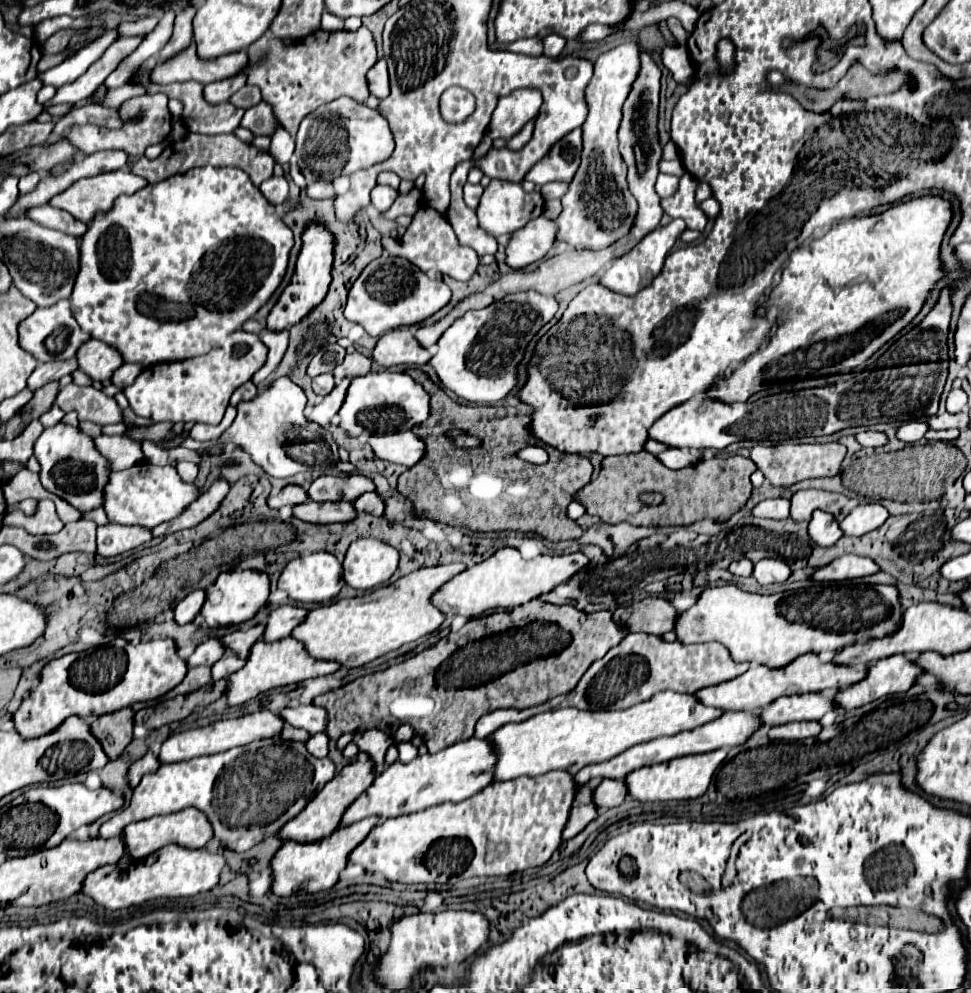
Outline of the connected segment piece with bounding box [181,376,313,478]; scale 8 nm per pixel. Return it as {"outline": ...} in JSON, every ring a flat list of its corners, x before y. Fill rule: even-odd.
{"outline":[[287,376,271,380,259,396,237,404,237,418,227,428,227,432,221,434,221,438,207,442,207,444,199,444,191,436,185,436,181,446,191,448,191,450,205,450,213,444,229,444,231,442,231,444,241,446,247,454,251,454,255,464,259,464,273,478,287,478,297,472,305,472,305,470,309,470,309,466,303,462,297,462,289,456,291,438,307,436,313,430,313,424,303,416,305,404,307,404,305,392,297,384,293,384]]}

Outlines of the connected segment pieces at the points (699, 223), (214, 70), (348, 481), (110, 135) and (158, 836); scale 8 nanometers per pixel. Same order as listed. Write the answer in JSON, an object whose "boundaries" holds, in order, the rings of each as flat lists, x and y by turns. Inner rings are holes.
{"boundaries":[[[685,172,679,180,677,192,673,194,673,198,665,198,661,202,661,208,671,218,683,218,687,222,689,230,703,232,703,228,707,224,707,216,697,208,695,188,697,188,697,180]],[[193,42,169,58,163,64,155,64,151,70,151,82,153,84,171,84,171,82,187,82,195,80,199,84,209,84,221,78,227,78,229,74,237,74,237,70,245,68,247,64,247,52,239,50,237,54,225,54,221,58,203,60,195,54]],[[319,476,309,488,309,498,315,502,355,502,365,492,375,492,375,484,367,476]],[[147,94,147,96,125,100,119,108,119,118,121,118,123,126,117,130,111,130,105,126,95,126,95,124,69,126,63,132,63,138,67,138,69,144,75,146,77,150,81,150,83,154,93,154,99,150,125,150,129,156,143,156,147,146,163,142,171,132,171,114,167,108,165,94]],[[185,808,181,812,173,812,167,816,153,816,149,820,129,824,125,828,123,840,129,846,131,858,145,858,167,844,179,844,185,848,203,848,211,840,211,836,213,836,213,828,205,818,205,814,197,808]]]}

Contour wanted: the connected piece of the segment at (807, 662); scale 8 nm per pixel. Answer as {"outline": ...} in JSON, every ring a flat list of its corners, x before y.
{"outline":[[803,654,793,664,781,668,781,670,769,670,767,666,751,666,745,674,739,678,733,678,729,682,723,682,721,686,709,686,705,690,699,690,695,696,705,702,705,706,723,708,723,710,759,710,769,706,773,700,781,696,793,696,793,694,805,694,805,692,821,692,821,690,839,690,847,688,851,684,861,682,867,676,867,670,853,670,849,666,841,664,825,664,817,658,817,654]]}

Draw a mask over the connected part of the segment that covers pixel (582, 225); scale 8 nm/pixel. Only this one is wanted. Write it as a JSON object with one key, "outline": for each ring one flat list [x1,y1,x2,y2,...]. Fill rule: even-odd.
{"outline":[[631,42,621,44,621,46,601,54,595,60,593,66,595,66,593,78,585,88,585,102,587,102,589,114,587,114,585,124,581,126,581,130,583,130,581,164,577,168,577,172,575,172,575,178,569,184,569,190,561,198,563,212,555,220,557,222,557,240,555,240,555,244,565,242,565,244,571,244,573,248,585,248,585,250,601,250,601,248,607,248,613,242,621,240,623,236,629,234,629,230,633,228,635,216,637,216,637,200,629,192,629,186,627,186,627,180,625,180,627,178,625,162,623,162,623,158,621,158,621,154,617,150,617,128,619,128,619,122,621,122,621,108,623,108,623,102,625,102,625,98,629,94,629,86,633,84,633,78,637,78,639,48,637,48,637,44,631,44],[587,200,599,200,599,220,587,212]]}

